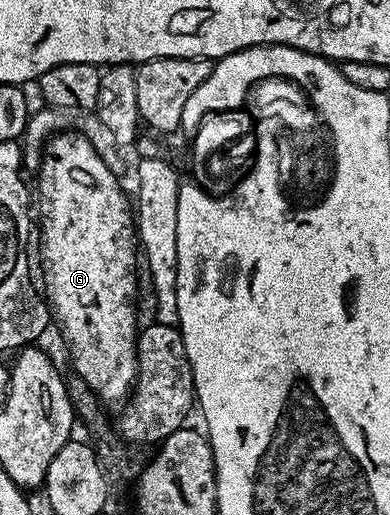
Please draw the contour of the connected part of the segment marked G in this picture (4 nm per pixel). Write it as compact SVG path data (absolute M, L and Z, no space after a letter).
M60 132L46 142L45 152L42 158L42 167L36 172L38 177L38 192L42 195L42 256L46 261L42 264L42 280L46 283L44 296L48 301L48 307L56 324L62 327L62 336L70 347L70 356L74 359L73 371L98 396L99 401L106 400L125 401L132 391L132 385L138 375L138 308L134 305L134 299L138 296L138 262L140 266L140 245L135 227L135 213L132 204L126 201L122 193L119 177L114 176L108 166L104 164L104 158L93 148L86 136L78 132Z

